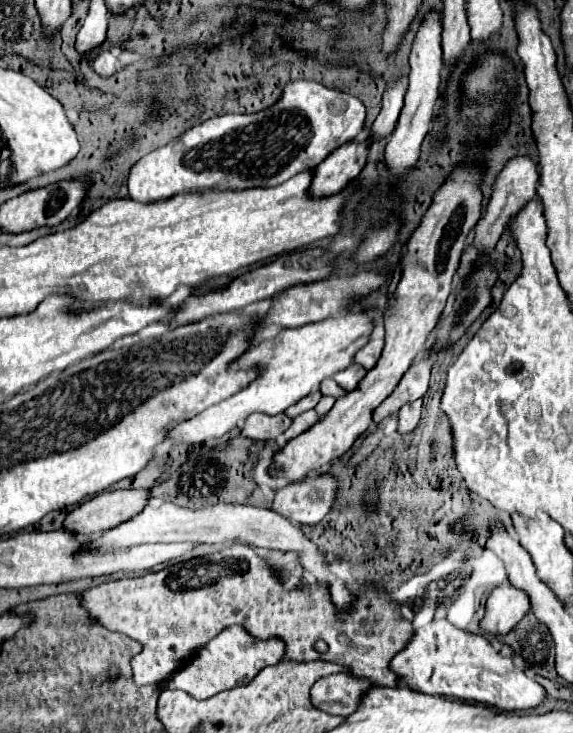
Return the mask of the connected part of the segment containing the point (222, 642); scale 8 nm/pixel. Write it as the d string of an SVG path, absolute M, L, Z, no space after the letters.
M227 627L223 629L205 649L199 649L197 655L181 667L177 673L173 673L167 681L167 689L183 689L195 699L209 699L221 691L233 689L237 685L249 683L263 667L279 663L283 657L283 641L281 639L269 639L269 641L257 641L251 635L243 631L243 627Z

